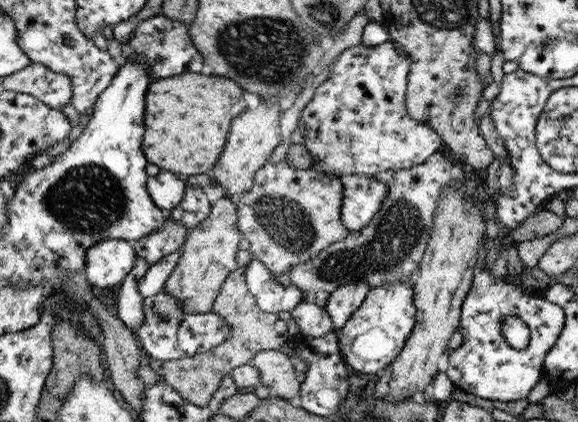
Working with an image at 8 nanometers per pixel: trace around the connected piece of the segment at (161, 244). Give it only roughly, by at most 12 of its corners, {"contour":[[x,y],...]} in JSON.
{"contour":[[167,217],[161,228],[129,241],[149,267],[184,244],[185,224]]}

